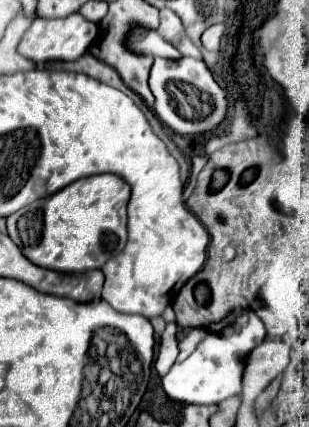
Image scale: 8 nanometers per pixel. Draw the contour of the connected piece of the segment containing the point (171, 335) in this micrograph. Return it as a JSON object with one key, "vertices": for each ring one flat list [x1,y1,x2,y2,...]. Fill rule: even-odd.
{"vertices":[[167,323,163,335,161,335,161,341,159,341,159,353,157,353,157,359,155,359,155,369,157,369,157,375,163,377,171,365,175,363,177,359,177,325,175,323]]}

